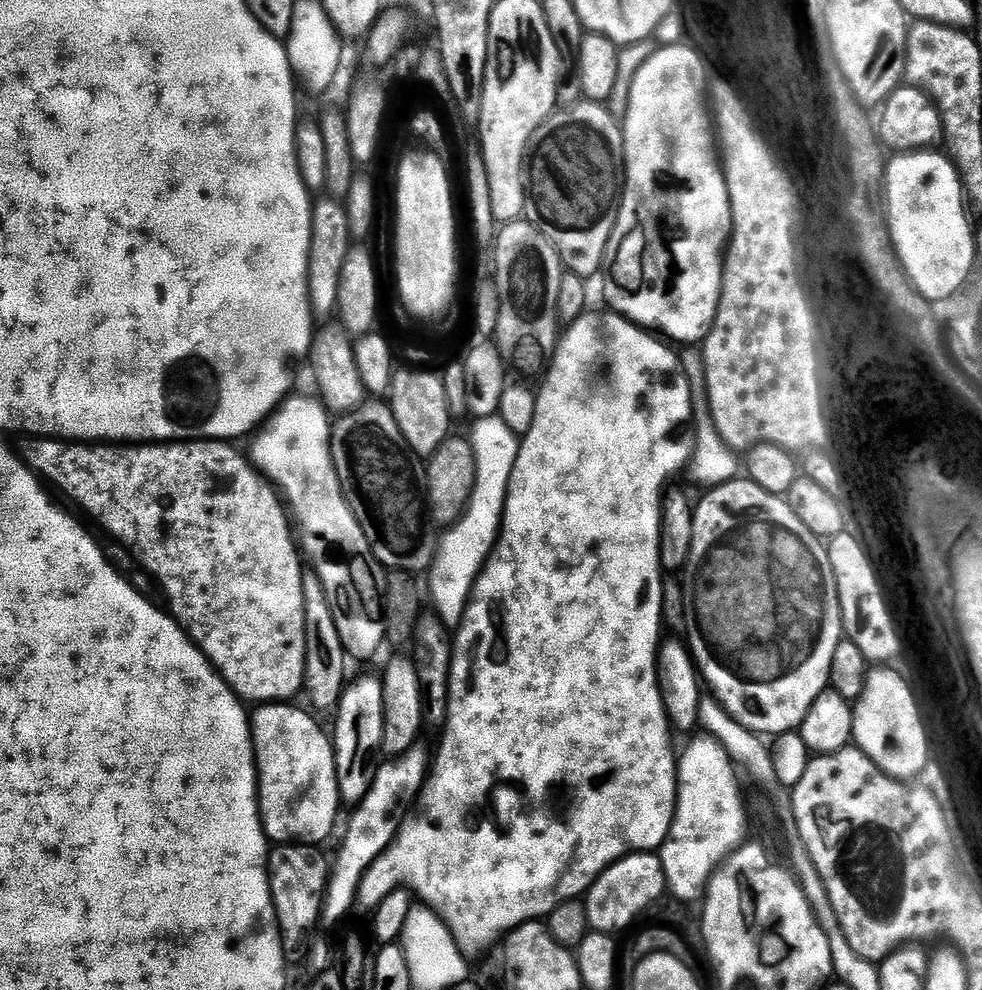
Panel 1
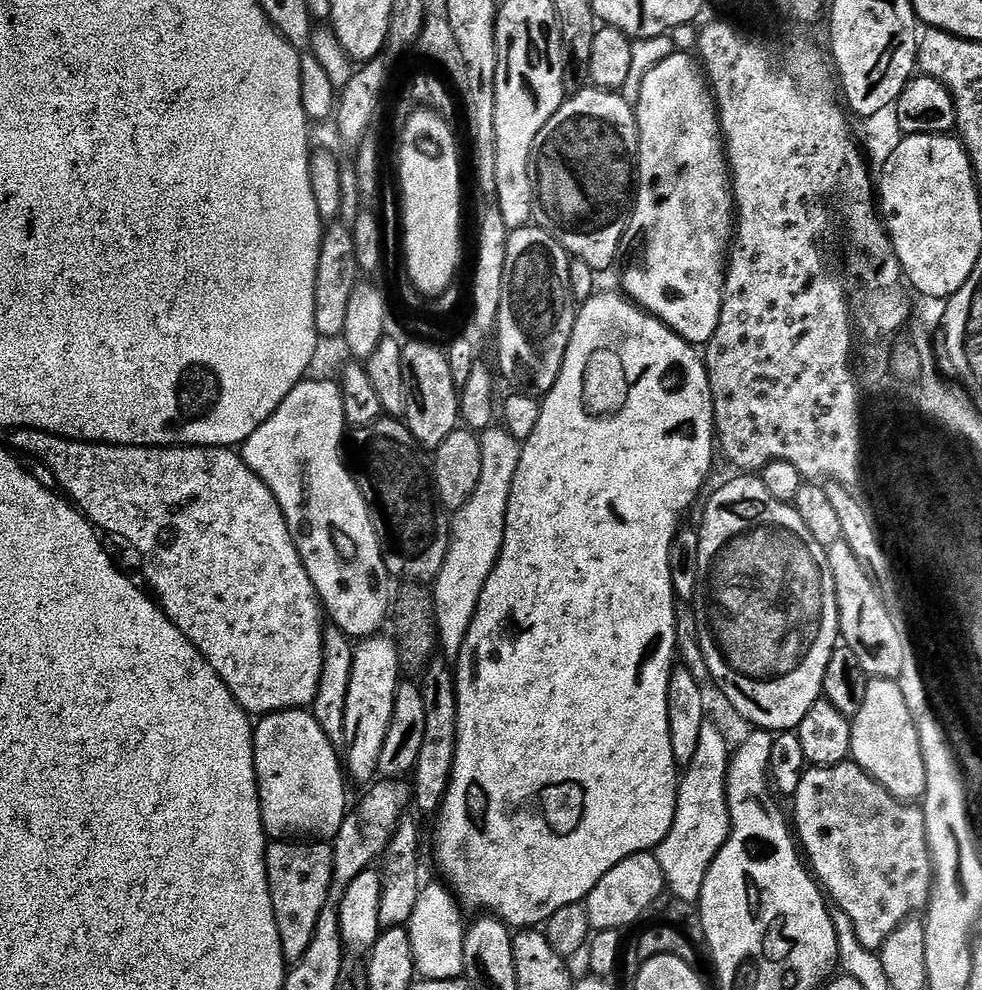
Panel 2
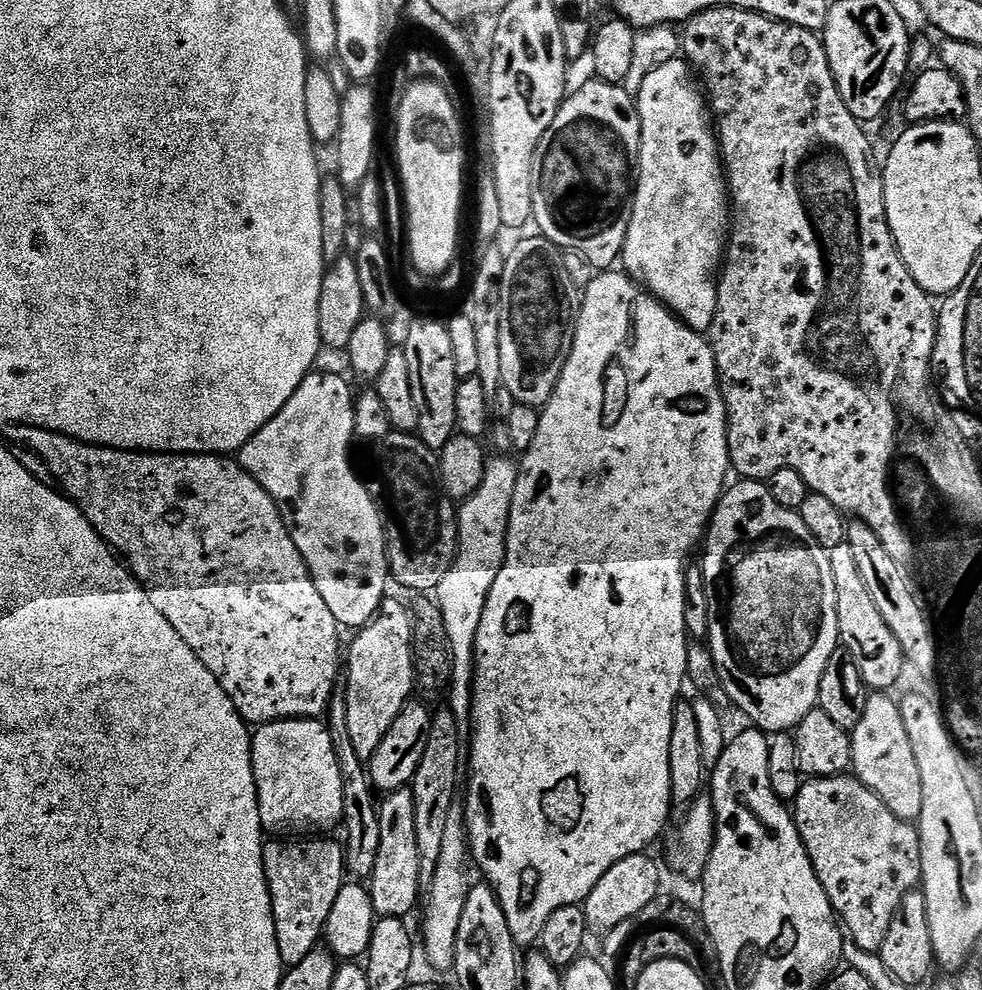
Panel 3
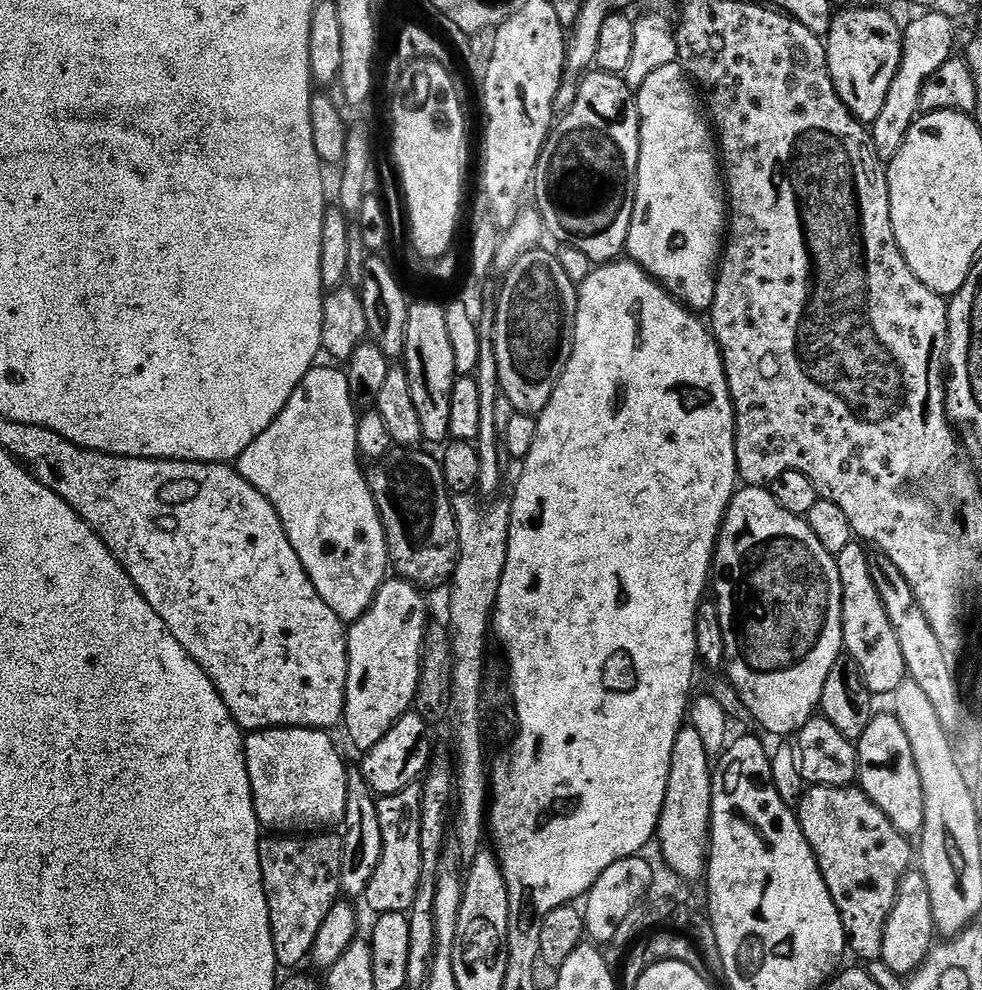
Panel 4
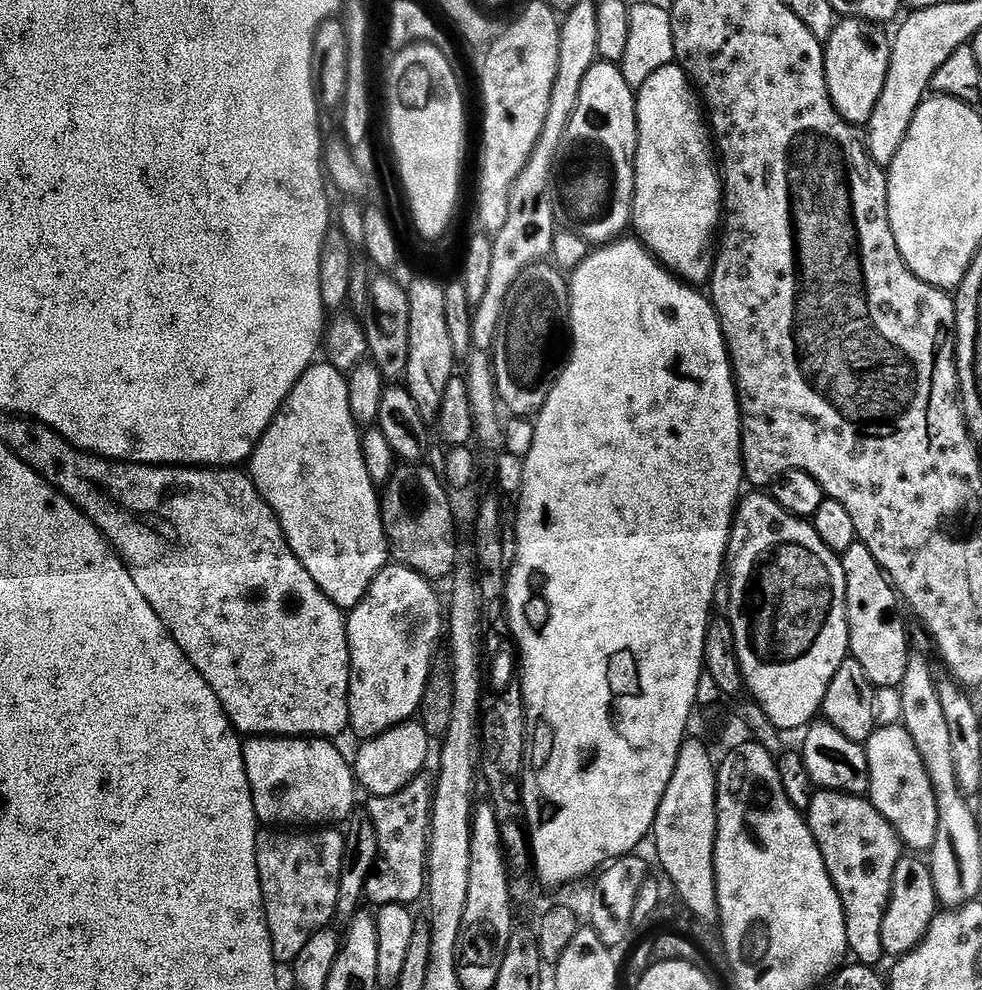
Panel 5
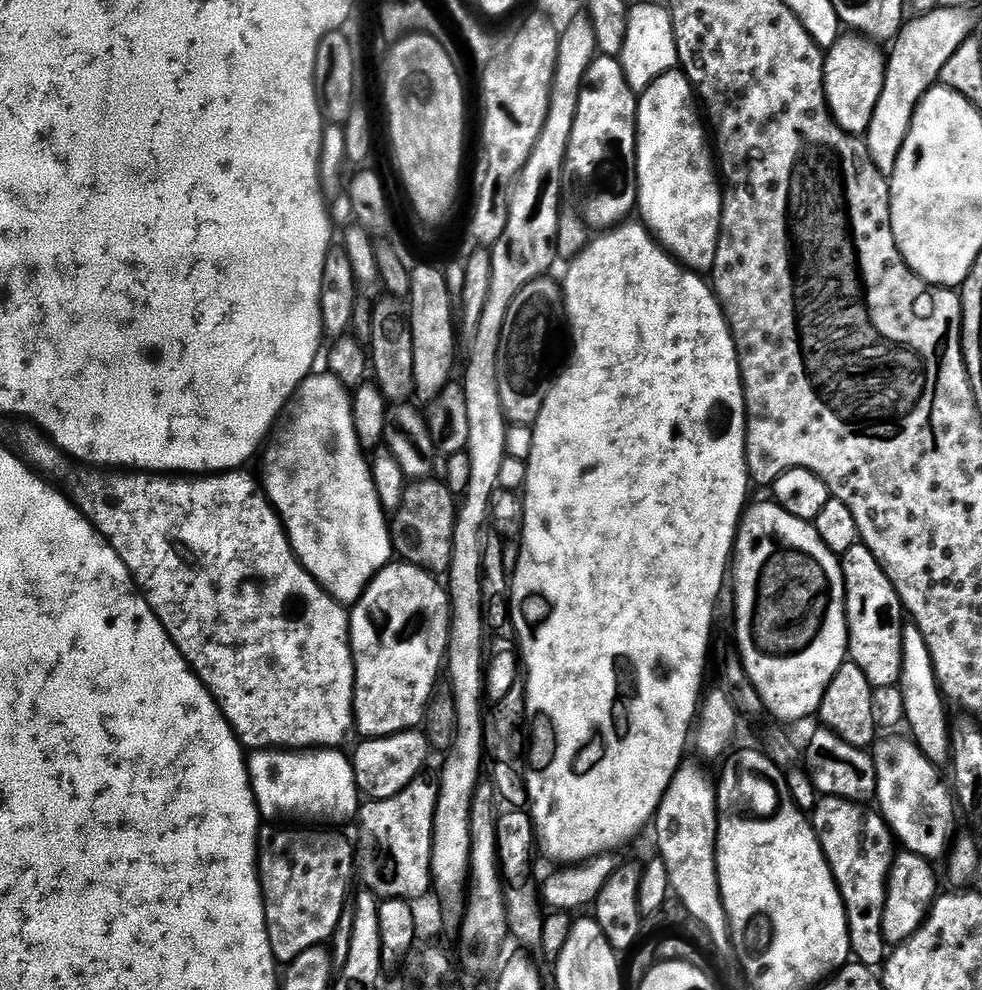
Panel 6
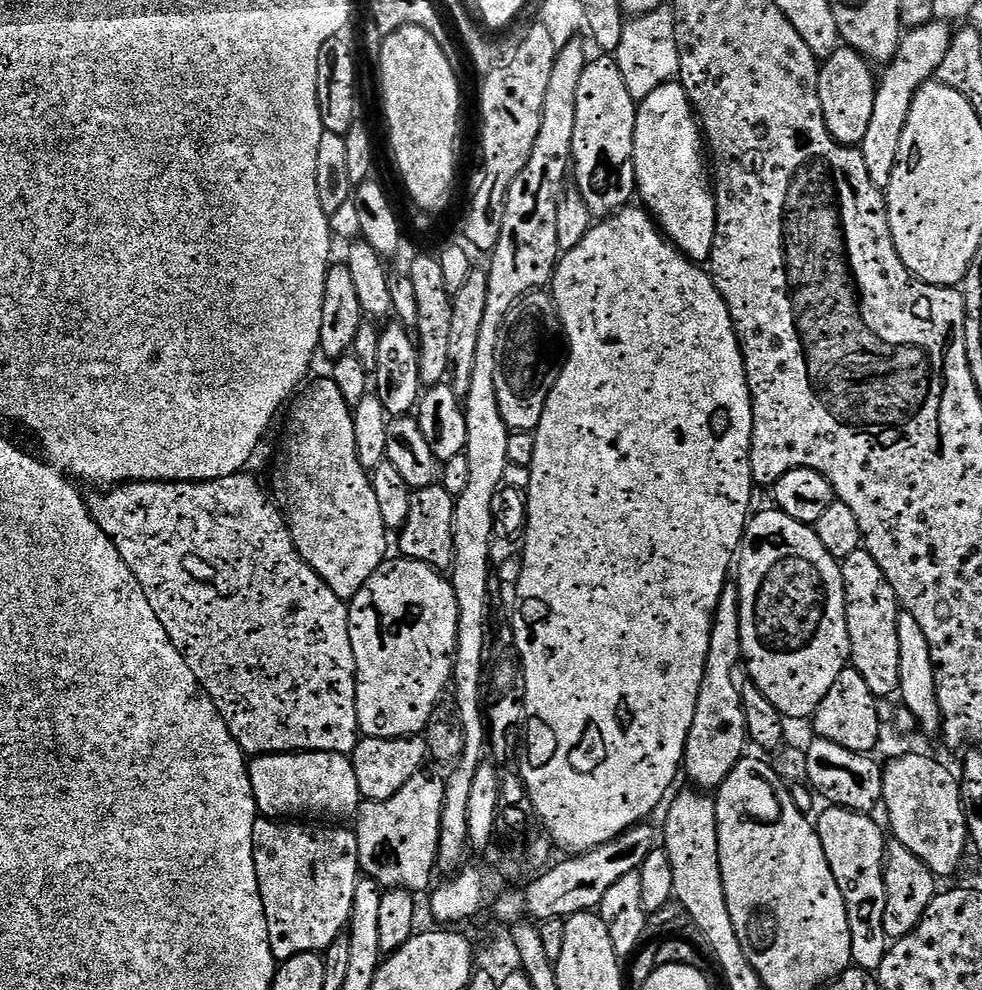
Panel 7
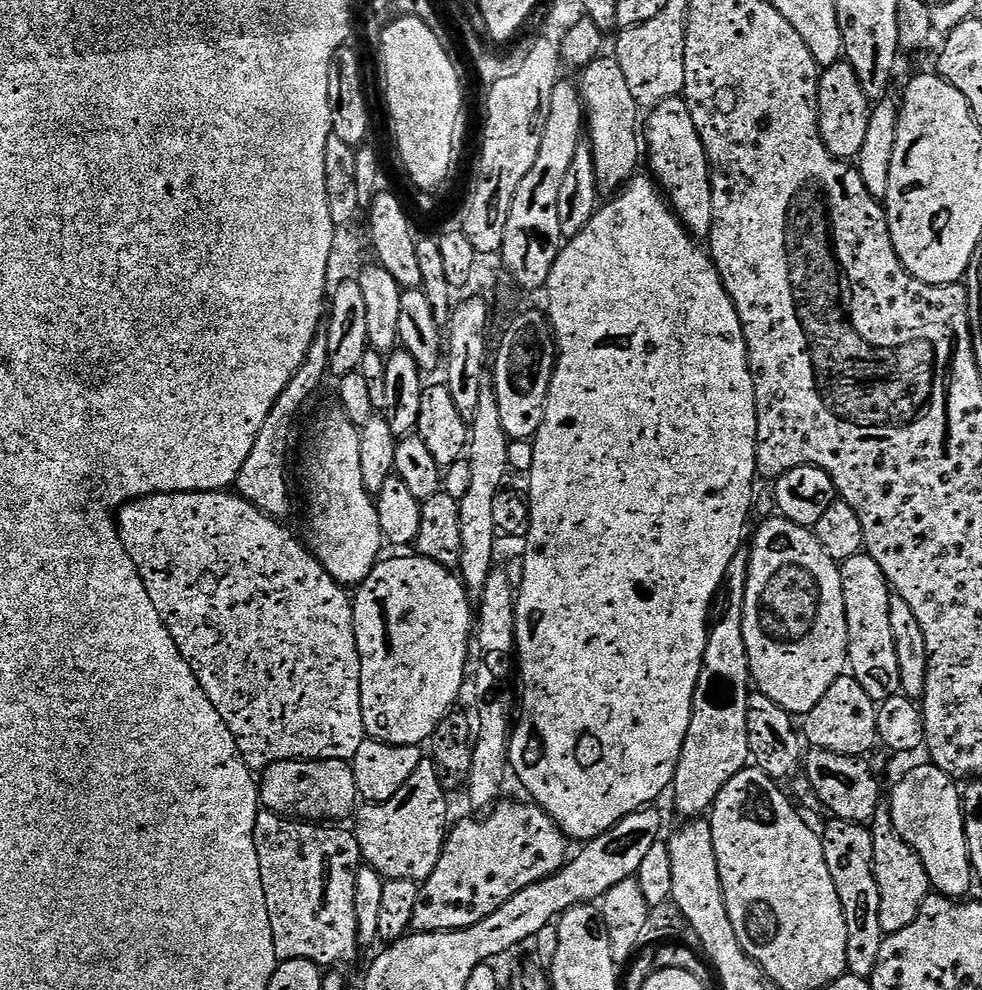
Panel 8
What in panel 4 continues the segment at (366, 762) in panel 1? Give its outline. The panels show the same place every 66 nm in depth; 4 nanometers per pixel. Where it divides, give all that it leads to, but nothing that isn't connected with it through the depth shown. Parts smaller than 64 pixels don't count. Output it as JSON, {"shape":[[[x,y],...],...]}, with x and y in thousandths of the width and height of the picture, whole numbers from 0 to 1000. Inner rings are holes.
{"shape":[[[406,584],[392,585],[388,590],[385,600],[381,604],[381,608],[373,616],[373,620],[369,620],[369,624],[357,627],[356,633],[353,635],[354,640],[354,684],[352,685],[352,701],[350,702],[350,725],[348,735],[354,738],[354,743],[358,746],[358,752],[364,756],[367,762],[377,759],[381,754],[385,754],[385,749],[389,749],[389,745],[401,733],[401,729],[405,729],[405,725],[409,725],[424,710],[424,698],[426,697],[426,689],[428,688],[428,662],[432,656],[432,637],[436,635],[438,623],[436,623],[436,610],[432,607],[433,599],[424,591],[415,589],[414,586]]]}

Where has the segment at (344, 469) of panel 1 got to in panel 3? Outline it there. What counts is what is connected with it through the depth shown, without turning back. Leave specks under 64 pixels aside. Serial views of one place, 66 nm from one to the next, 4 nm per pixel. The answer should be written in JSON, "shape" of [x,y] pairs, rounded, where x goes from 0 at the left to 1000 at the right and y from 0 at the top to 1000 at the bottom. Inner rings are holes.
{"shape":[[[402,434],[382,445],[376,453],[379,454],[371,465],[369,484],[375,490],[375,497],[383,508],[391,532],[391,553],[395,555],[395,577],[398,585],[402,589],[404,586],[409,593],[416,594],[420,600],[443,599],[464,563],[466,517],[461,506],[452,500],[447,480],[442,479],[441,454],[435,453],[428,445],[427,439]]]}

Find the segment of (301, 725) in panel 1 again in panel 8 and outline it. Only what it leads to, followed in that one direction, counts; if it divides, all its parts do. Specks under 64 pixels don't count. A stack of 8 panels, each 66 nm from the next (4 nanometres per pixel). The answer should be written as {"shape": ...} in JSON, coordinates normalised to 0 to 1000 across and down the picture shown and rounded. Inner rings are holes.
{"shape":[[[292,768],[291,770],[283,770],[268,777],[263,788],[263,795],[265,797],[265,811],[272,819],[282,820],[285,824],[307,830],[357,829],[365,819],[365,809],[368,807],[365,790],[360,786],[360,778],[357,771],[352,768]]]}

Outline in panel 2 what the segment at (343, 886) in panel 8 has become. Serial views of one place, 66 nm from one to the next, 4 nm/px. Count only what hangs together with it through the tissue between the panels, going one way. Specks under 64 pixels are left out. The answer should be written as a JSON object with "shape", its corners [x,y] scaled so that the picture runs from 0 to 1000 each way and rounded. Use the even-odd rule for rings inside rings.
{"shape":[[[277,851],[272,854],[269,870],[275,911],[279,911],[279,927],[283,931],[283,947],[287,947],[289,972],[296,976],[312,964],[320,947],[324,927],[336,912],[338,857],[330,851]]]}

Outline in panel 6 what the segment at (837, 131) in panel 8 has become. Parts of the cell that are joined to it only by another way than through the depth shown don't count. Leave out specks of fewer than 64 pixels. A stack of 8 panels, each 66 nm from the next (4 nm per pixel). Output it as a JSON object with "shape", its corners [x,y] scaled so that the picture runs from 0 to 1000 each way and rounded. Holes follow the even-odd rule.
{"shape":[[[856,34],[839,58],[839,96],[843,99],[843,110],[854,129],[867,137],[879,138],[883,134],[886,119],[890,119],[890,107],[894,107],[898,95],[902,53],[895,47],[899,48],[879,34]]]}

